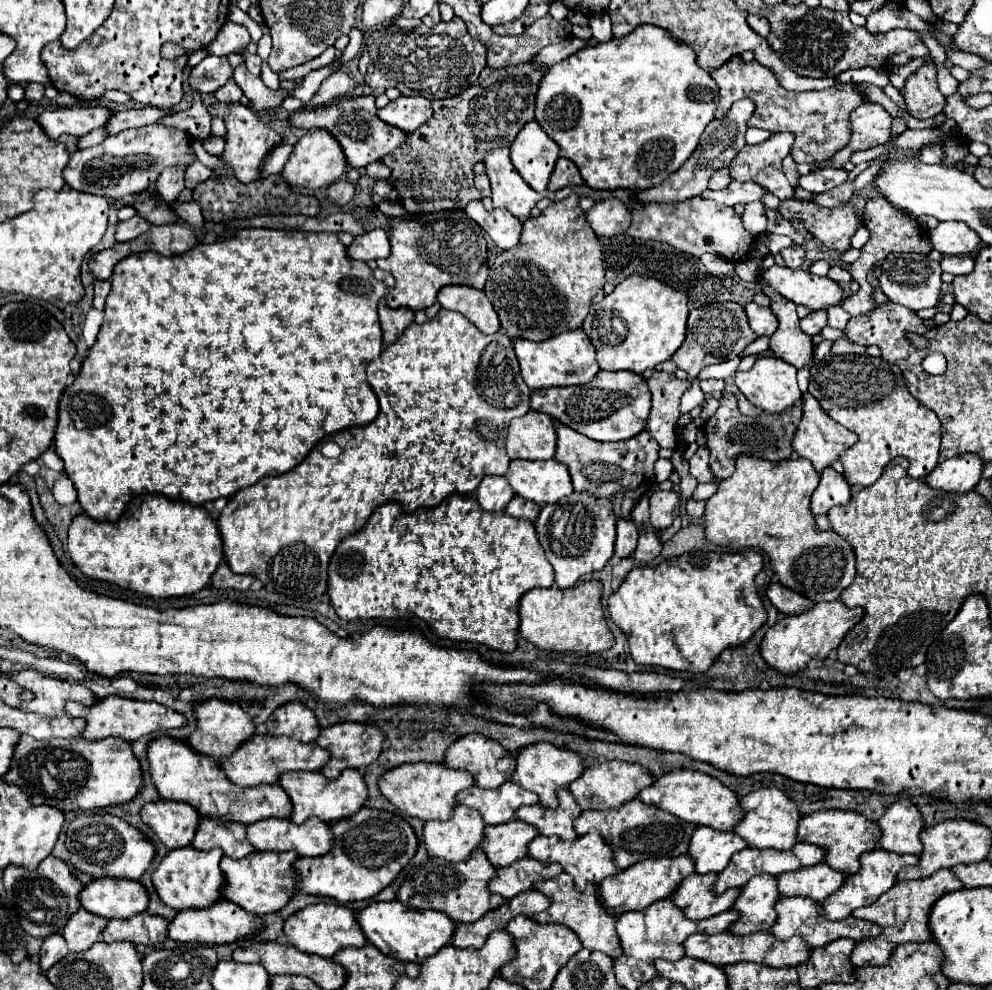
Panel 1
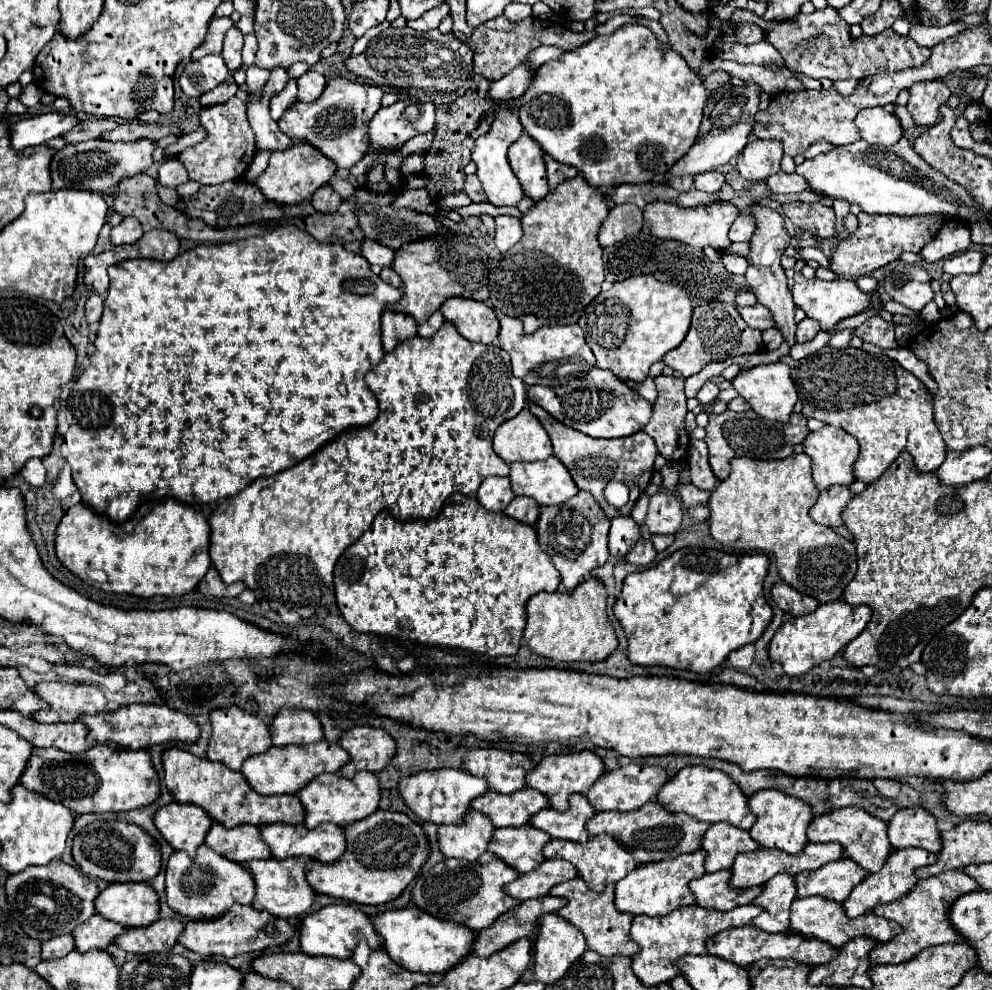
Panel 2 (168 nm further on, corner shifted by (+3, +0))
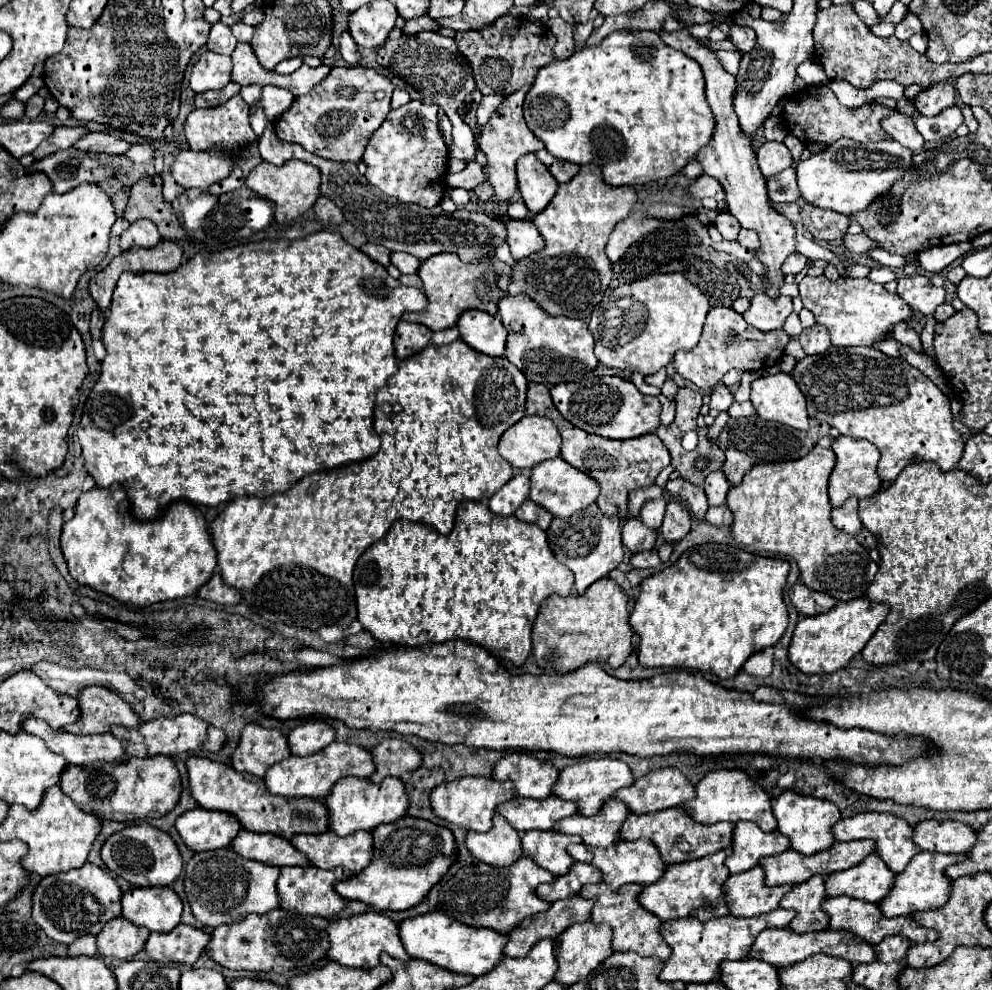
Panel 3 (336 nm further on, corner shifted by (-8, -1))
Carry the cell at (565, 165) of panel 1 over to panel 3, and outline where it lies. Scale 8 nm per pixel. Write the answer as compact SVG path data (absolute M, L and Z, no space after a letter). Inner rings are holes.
M536 151L536 157L550 169L550 173L554 175L554 179L562 185L562 183L568 183L572 177L578 175L580 171L580 165L574 165L574 163L568 163L568 161L560 161L552 155L548 155L548 151Z

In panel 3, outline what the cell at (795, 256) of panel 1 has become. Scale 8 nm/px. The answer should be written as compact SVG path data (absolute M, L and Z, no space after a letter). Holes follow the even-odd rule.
M794 253L794 255L790 255L790 257L784 261L782 271L784 271L786 275L798 275L800 271L804 271L804 267L806 267L806 257L800 255L800 253Z

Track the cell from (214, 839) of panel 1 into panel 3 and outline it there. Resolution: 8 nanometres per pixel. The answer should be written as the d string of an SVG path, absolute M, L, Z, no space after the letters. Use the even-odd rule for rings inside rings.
M242 829L240 835L236 835L232 839L230 849L236 851L238 855L242 855L244 859L260 861L266 865L276 865L276 867L310 865L308 859L304 859L304 855L300 855L300 851L296 851L292 847L292 843L288 843L288 839L284 839L280 835L252 833L252 831Z

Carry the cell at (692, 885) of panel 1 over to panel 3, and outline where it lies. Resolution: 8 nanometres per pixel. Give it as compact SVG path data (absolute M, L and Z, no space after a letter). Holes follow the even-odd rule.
M760 867L730 875L722 887L730 913L740 917L762 915L776 909L788 889L790 887L766 887L764 871Z

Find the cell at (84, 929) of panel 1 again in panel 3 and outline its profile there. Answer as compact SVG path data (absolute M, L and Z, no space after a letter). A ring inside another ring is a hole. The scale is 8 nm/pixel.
M116 917L104 925L104 929L96 935L98 953L102 957L130 959L134 957L146 943L150 931L144 927L136 927L122 917Z

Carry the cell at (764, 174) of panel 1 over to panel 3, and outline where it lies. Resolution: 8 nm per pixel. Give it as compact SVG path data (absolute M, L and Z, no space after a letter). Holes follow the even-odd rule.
M774 141L764 143L762 147L758 147L756 157L758 157L758 167L764 177L772 177L784 171L786 167L792 167L792 155L788 147L784 147L784 143L774 143Z

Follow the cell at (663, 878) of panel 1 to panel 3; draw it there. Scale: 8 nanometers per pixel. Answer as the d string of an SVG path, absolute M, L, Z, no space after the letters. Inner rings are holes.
M728 847L724 851L708 855L704 859L676 863L676 865L666 867L664 875L658 881L654 881L652 885L646 885L640 891L638 903L644 909L648 909L650 913L654 913L656 917L660 917L662 921L678 919L678 917L686 917L686 915L696 915L700 921L708 921L714 917L728 915L728 905L722 895L722 883L724 883L724 879L728 879L728 873L730 873L724 867L724 859L730 853L732 851Z

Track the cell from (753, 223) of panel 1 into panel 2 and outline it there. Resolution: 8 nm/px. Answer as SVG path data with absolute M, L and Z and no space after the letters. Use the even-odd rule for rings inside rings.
M739 214L729 230L729 240L731 242L749 242L751 236L755 232L755 224L753 220L749 220L747 214Z

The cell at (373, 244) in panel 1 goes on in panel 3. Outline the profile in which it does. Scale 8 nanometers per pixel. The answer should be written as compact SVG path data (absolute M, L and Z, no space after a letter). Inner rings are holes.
M392 253L390 263L394 267L398 267L400 273L416 273L420 267L420 259L416 259L412 255L404 255L404 253Z

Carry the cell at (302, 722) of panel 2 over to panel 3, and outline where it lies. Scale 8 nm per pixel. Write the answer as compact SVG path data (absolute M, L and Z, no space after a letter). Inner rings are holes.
M306 721L288 735L292 755L312 755L334 741L334 729L324 721Z

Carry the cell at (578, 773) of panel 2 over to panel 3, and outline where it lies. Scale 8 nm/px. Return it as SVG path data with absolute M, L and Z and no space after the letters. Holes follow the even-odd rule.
M600 757L600 759L588 759L584 763L576 763L562 769L556 785L552 787L552 793L558 795L560 799L574 801L578 805L580 815L596 815L606 799L610 799L620 787L632 785L632 781L634 777L624 761L618 761L612 757Z

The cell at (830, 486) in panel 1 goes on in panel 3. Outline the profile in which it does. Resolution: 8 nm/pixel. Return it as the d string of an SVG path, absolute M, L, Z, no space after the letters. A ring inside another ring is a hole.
M852 497L844 505L832 509L832 525L848 535L852 535L856 541L860 541L866 549L876 547L876 537L862 525L858 517L858 499Z

